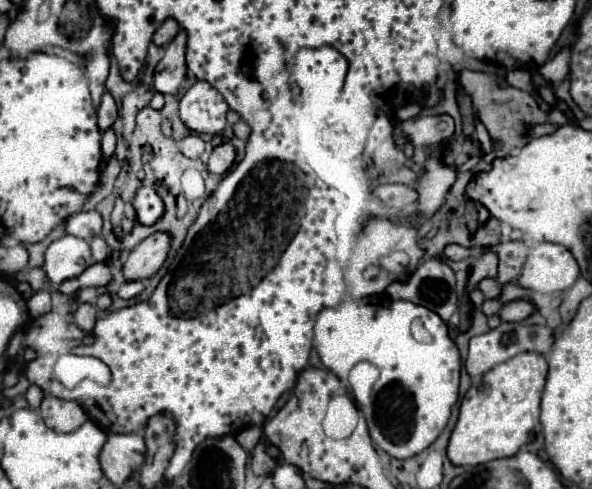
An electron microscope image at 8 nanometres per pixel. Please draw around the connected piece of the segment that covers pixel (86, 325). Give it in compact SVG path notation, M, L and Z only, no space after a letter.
M80 304L74 312L74 322L82 330L92 330L96 322L96 306L94 304Z

